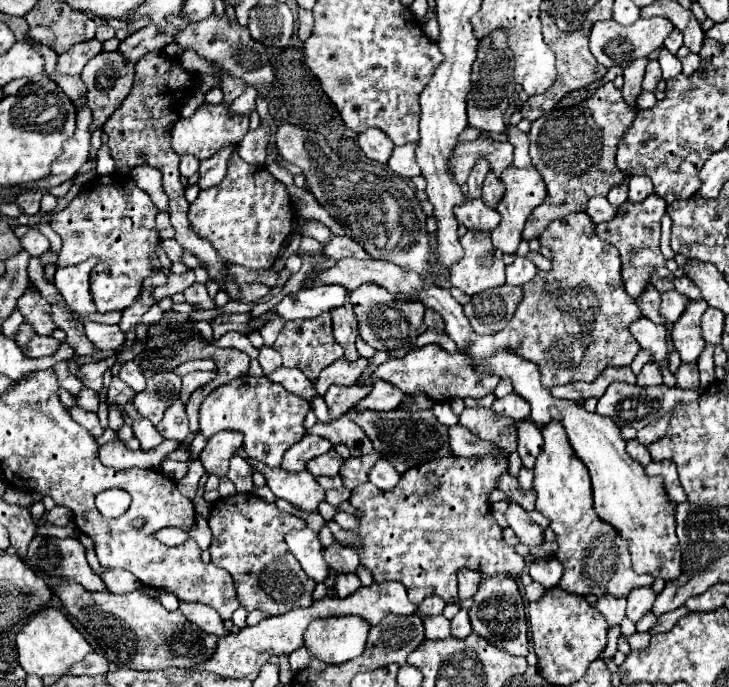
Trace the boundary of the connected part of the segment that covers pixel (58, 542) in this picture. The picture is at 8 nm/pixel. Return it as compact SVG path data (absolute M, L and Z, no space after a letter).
M34 536L28 548L28 560L50 576L70 578L90 592L106 590L100 576L90 570L84 550L86 548L76 538Z

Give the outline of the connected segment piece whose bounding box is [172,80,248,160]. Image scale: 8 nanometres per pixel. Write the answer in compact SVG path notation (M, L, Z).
M224 80L224 84L220 84L222 92L224 92L224 100L218 106L212 104L202 104L196 114L192 118L180 118L174 128L172 128L172 148L176 154L194 154L200 160L206 160L210 156L214 156L224 144L238 144L244 134L248 132L248 118L246 116L230 116L228 114L228 106L232 104L234 98L238 98L244 88L240 88L240 84L236 84L236 80Z

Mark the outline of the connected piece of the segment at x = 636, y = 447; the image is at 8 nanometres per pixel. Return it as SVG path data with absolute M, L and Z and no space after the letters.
M632 438L632 440L628 440L628 454L634 458L634 460L638 460L642 466L646 466L648 462L650 462L650 452L648 452L648 448L644 446L644 444L640 444L636 438Z

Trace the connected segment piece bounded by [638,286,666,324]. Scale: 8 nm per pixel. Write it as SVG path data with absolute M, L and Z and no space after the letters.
M652 286L652 288L648 288L648 292L644 292L644 296L640 296L640 300L638 300L638 306L640 306L640 310L642 310L642 314L646 316L646 318L650 318L652 322L656 322L656 324L666 324L666 318L660 314L660 296L658 296L658 290Z

